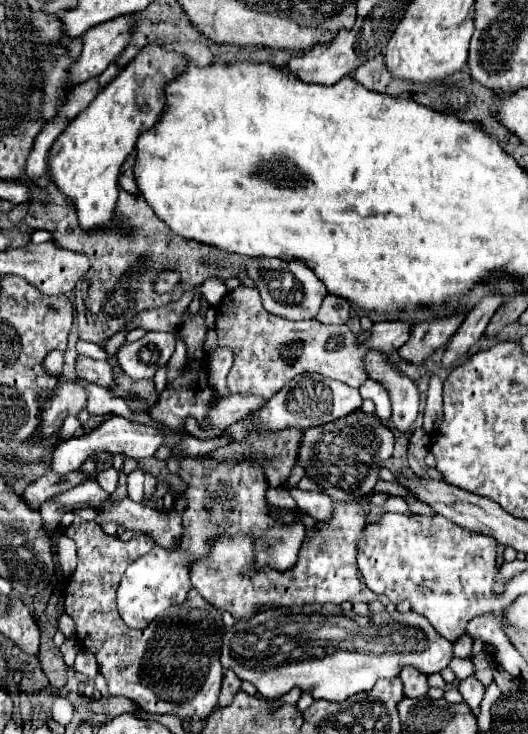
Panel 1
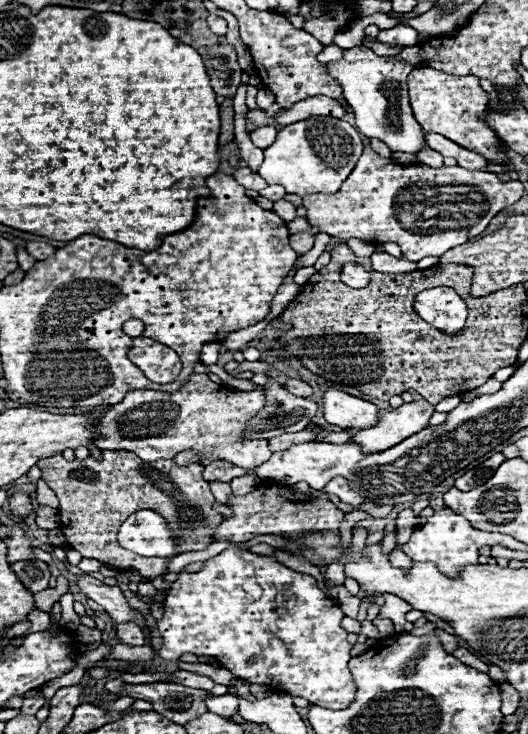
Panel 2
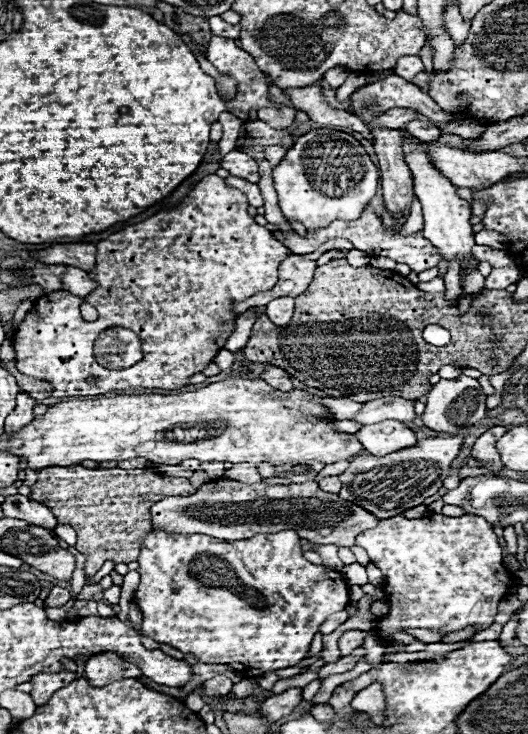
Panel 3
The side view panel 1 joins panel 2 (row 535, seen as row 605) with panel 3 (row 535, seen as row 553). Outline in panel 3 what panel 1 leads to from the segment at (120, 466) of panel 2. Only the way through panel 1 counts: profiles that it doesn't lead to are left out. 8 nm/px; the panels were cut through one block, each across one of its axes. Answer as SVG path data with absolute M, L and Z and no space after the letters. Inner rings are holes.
M80 464L42 468L38 472L36 484L30 490L32 490L30 500L36 500L36 502L42 502L44 506L48 506L56 514L58 524L68 524L78 532L76 550L86 556L86 564L84 564L86 576L94 576L102 568L102 564L106 560L114 560L116 564L118 562L130 564L130 562L138 560L142 540L152 530L152 524L150 524L150 508L152 508L152 504L156 504L158 500L162 500L166 496L188 496L188 494L196 492L196 488L186 478L162 476L162 474L156 474L150 468L144 468L144 470L138 470L138 468L136 470L122 470L122 468L88 470L88 468L80 466Z

